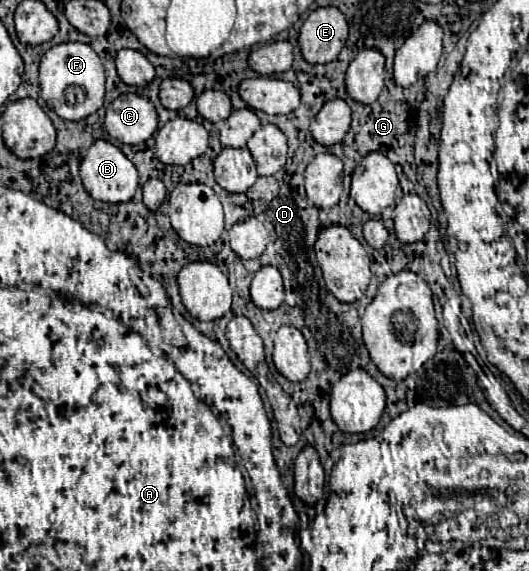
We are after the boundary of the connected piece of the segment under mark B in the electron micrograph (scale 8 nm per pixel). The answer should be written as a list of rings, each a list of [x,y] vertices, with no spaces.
[[[96,140],[88,154],[84,156],[80,164],[80,178],[84,184],[84,190],[94,198],[110,204],[120,204],[120,202],[130,202],[138,190],[138,172],[134,164],[110,142]]]

